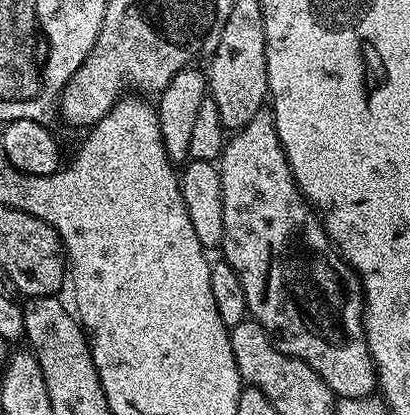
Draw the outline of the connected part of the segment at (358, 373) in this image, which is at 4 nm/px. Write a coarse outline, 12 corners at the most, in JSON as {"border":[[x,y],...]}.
{"border":[[260,112],[217,159],[250,317],[339,398],[377,390],[363,283]]}

